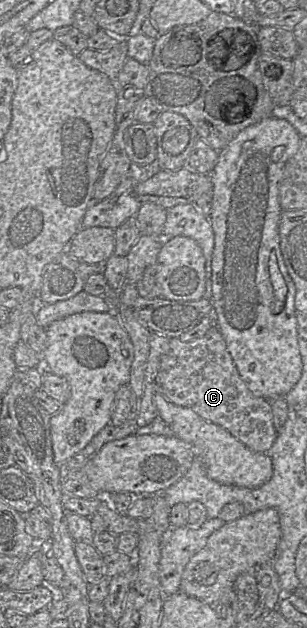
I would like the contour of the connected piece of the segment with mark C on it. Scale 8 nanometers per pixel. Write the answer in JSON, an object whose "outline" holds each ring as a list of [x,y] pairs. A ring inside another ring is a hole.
{"outline":[[[212,327],[203,337],[189,342],[183,342],[180,338],[169,338],[168,350],[161,356],[155,382],[157,391],[173,404],[190,408],[203,419],[222,426],[251,450],[268,453],[274,444],[278,430],[273,421],[271,401],[256,396],[248,388],[217,327]]]}

